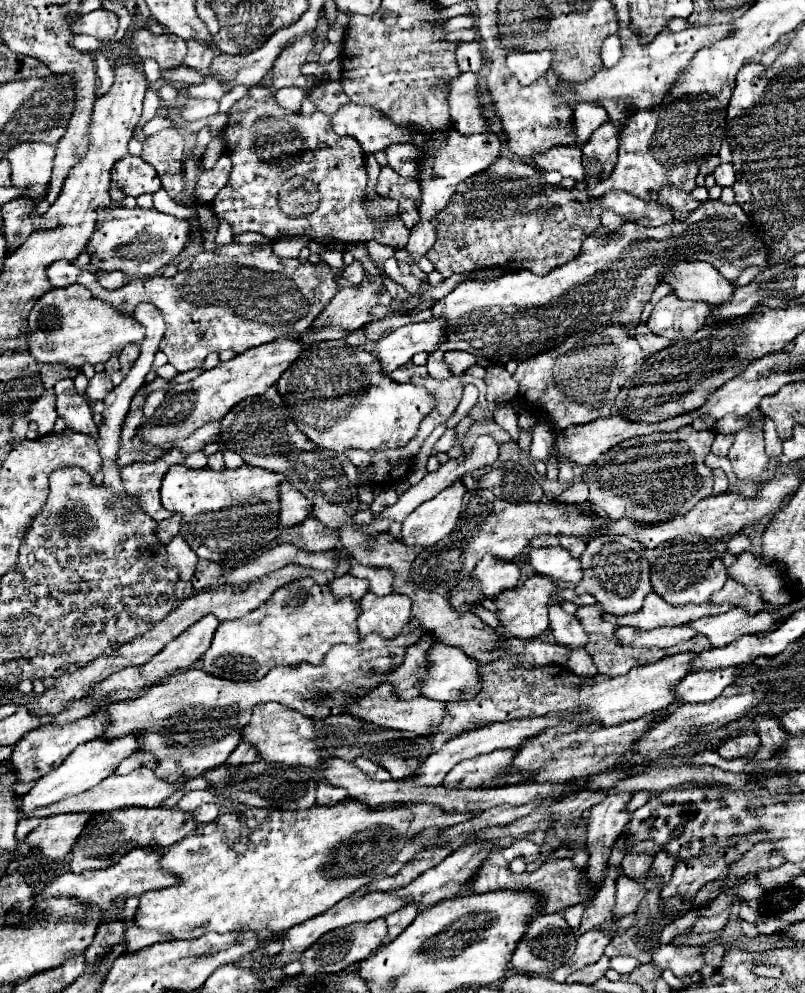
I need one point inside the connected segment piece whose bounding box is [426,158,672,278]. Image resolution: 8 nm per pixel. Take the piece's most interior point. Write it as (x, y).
(524, 223)

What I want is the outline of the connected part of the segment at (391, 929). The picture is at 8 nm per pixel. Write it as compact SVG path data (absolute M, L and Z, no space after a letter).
M414 900L408 902L408 904L404 904L400 910L388 914L388 916L386 916L388 940L384 940L384 944L390 942L390 940L394 940L394 938L396 938L396 936L398 936L414 918L416 918L416 914L418 914L418 904L416 904Z

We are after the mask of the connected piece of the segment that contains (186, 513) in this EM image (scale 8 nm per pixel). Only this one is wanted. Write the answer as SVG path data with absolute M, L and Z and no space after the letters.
M172 466L160 488L162 506L170 512L182 514L180 536L188 540L198 558L204 560L234 560L244 562L260 548L276 538L278 528L278 484L284 482L282 474L270 470L242 466L238 470L214 472L212 468L186 468Z

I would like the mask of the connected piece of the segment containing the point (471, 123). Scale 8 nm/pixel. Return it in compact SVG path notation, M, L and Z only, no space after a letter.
M462 72L446 84L446 90L454 130L460 134L486 132L486 120L480 114L480 102L476 98L476 74Z

